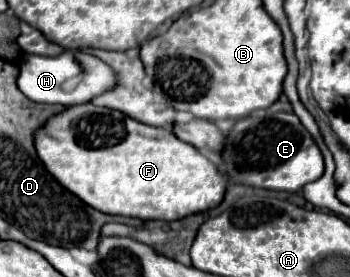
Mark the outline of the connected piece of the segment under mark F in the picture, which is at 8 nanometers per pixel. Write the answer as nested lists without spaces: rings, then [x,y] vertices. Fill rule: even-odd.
[[[92,103],[72,105],[64,113],[48,119],[48,123],[36,131],[36,151],[58,183],[90,207],[108,215],[136,217],[142,221],[176,221],[214,209],[224,201],[228,183],[228,177],[220,173],[208,157],[190,143],[180,141],[170,127],[152,127],[120,111],[96,107]]]

